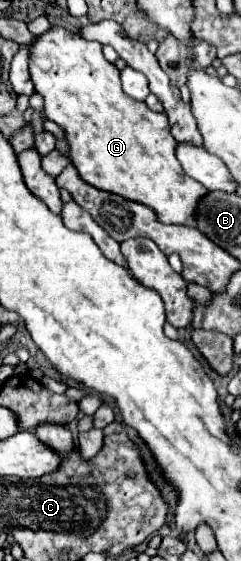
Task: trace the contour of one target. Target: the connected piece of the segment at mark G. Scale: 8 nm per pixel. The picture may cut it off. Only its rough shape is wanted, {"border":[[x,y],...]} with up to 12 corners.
{"border":[[100,43],[30,47],[46,117],[86,183],[196,227],[206,187],[168,117],[124,95]]}

